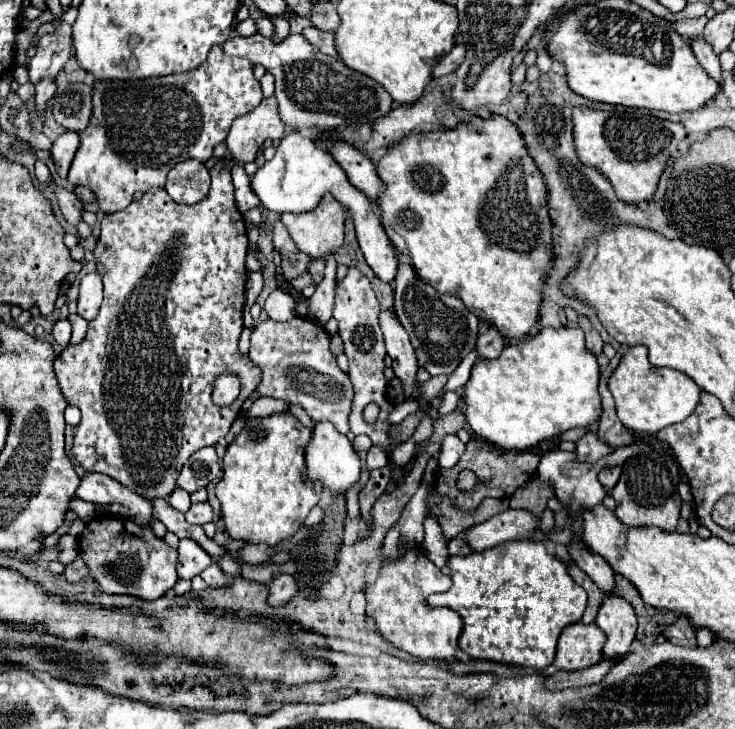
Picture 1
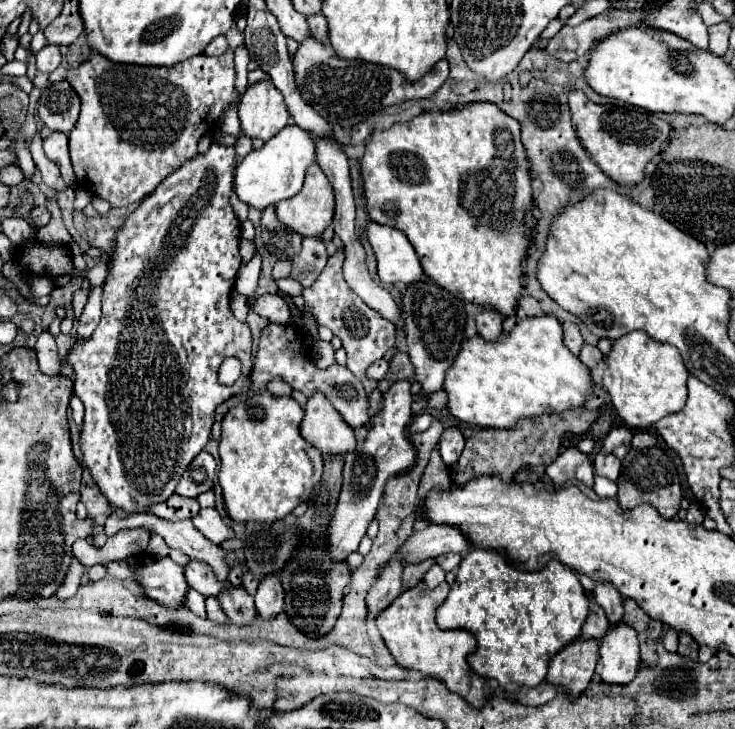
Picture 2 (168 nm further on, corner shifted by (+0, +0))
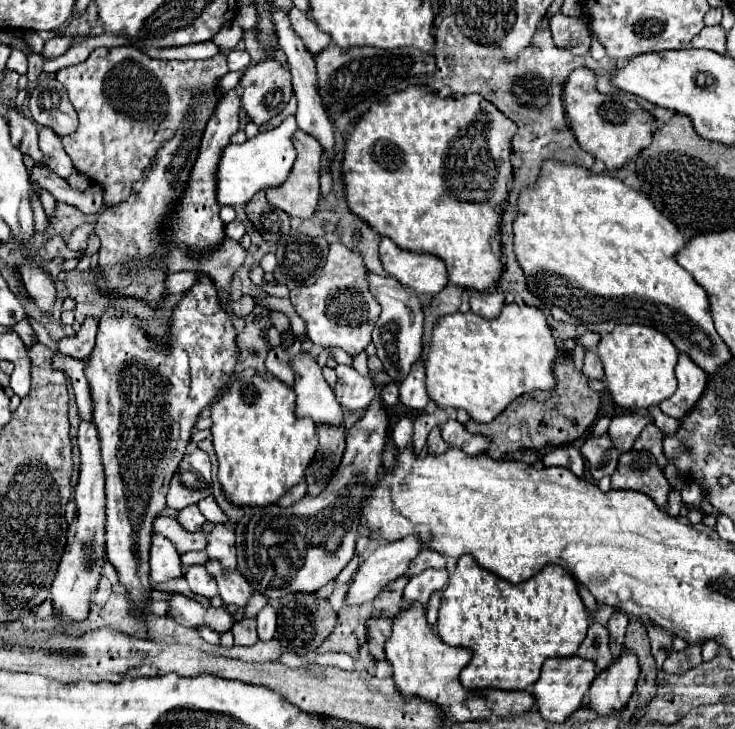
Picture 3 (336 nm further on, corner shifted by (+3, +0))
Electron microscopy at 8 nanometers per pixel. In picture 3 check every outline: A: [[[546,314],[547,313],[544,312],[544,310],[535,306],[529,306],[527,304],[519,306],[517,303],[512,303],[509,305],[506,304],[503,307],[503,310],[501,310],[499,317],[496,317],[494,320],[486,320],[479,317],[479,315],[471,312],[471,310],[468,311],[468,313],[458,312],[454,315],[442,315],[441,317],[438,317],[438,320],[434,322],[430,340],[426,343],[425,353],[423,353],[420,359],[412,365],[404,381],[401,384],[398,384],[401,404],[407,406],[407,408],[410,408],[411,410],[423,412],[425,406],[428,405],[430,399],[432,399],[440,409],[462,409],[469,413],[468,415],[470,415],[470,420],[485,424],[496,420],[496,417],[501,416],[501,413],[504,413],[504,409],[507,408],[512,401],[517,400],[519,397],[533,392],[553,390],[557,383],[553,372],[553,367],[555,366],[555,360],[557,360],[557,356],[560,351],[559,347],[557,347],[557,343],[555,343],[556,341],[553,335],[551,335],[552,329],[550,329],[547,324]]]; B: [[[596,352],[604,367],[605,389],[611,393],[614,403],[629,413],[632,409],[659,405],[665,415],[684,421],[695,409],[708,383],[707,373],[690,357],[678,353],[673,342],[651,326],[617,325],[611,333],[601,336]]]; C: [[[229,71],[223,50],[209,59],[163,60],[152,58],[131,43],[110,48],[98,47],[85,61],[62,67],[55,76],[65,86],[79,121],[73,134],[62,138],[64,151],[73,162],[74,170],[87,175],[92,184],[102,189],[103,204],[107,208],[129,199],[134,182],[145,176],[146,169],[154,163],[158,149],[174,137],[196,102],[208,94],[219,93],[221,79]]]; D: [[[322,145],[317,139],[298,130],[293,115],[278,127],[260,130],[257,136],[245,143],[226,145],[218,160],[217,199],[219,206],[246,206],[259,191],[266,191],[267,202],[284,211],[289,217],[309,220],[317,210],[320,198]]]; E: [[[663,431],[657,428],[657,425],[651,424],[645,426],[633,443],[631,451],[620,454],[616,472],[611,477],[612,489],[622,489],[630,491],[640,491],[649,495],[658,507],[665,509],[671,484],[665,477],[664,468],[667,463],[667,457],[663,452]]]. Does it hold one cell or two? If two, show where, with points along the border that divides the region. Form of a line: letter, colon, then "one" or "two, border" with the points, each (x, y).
A: two, border (425, 353), (425, 388), (430, 398)
B: two, border (680, 354), (674, 367), (674, 376), (677, 382), (676, 389), (660, 405)
C: one
D: two, border (298, 130), (293, 137), (296, 154), (290, 173), (281, 184), (265, 190)
E: two, border (632, 448), (648, 450), (656, 462), (663, 468)

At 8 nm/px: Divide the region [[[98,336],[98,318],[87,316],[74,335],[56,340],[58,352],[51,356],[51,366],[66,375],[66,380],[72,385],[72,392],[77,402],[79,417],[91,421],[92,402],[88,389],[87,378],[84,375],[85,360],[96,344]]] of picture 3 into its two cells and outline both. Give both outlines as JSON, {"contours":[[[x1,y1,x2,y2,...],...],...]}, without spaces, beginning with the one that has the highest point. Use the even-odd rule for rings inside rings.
{"contours":[[[87,316,79,332,56,340,57,350,60,354,85,362,95,347,96,336,98,336,98,318]],[[54,352,51,356,51,366,66,375,66,380,72,385,72,392,77,402,79,417,82,420,91,421,92,402,88,389,87,378,84,375,85,362,71,356]]]}

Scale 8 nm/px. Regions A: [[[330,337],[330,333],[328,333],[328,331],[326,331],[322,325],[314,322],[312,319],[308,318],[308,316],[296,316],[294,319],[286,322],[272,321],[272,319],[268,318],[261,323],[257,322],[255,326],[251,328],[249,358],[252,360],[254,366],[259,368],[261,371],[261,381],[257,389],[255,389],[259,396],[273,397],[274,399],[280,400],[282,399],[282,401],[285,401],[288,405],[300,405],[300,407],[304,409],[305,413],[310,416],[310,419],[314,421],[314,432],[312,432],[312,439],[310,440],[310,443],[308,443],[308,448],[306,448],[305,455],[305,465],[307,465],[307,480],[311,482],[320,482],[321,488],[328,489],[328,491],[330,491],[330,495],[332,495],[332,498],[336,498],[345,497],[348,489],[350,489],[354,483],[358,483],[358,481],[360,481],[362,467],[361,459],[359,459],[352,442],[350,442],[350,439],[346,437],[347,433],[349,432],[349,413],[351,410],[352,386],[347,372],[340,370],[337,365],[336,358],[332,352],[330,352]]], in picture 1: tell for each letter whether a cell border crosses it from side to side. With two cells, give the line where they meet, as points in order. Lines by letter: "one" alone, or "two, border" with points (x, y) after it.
A: two, border (315, 424), (320, 420), (327, 420), (345, 435)

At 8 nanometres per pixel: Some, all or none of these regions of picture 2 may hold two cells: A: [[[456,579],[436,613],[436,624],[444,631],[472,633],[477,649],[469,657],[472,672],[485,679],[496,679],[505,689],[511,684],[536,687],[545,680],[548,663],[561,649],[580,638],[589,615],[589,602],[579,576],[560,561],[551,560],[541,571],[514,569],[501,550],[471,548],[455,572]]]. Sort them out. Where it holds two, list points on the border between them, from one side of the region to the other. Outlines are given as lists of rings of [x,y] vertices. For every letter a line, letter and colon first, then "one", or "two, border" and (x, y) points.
A: one

